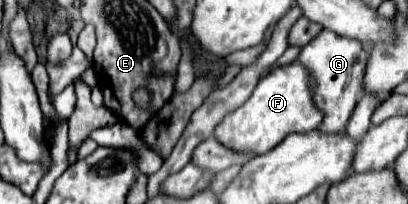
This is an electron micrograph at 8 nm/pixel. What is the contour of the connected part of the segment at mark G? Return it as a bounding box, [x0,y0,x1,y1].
[297,30,369,132]

